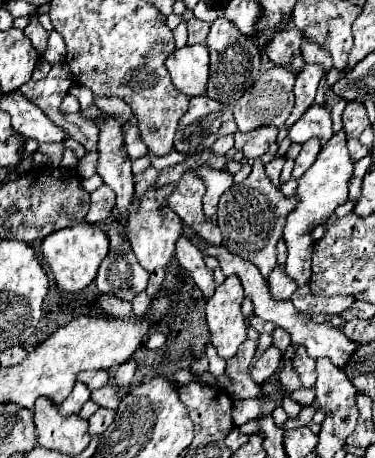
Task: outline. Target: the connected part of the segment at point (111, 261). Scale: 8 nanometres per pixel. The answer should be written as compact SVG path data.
M116 220L108 224L108 240L110 240L110 250L100 264L96 286L102 294L112 294L122 300L132 300L136 294L146 290L148 274L138 264L128 238L124 238L118 232Z

